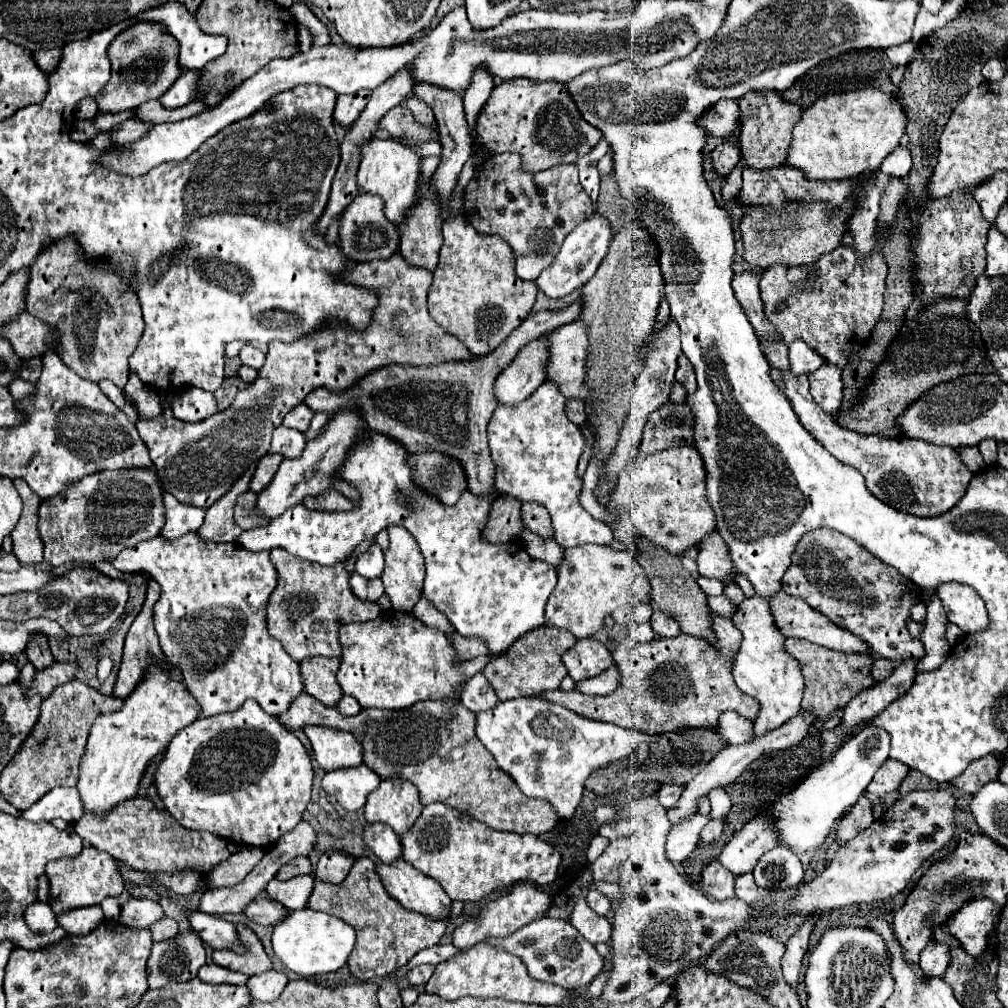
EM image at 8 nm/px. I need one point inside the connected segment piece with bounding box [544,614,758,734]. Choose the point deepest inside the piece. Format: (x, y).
(665, 685)

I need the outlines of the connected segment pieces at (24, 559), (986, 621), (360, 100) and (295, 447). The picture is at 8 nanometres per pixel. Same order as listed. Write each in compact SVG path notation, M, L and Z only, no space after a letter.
M14 480L14 486L24 502L22 516L11 533L13 540L13 553L23 564L38 564L44 560L43 542L40 542L38 534L38 504L40 498L34 496L34 492L28 488L24 480Z
M942 584L938 588L938 596L944 604L948 620L960 626L964 634L984 632L990 626L990 618L984 608L984 602L970 586Z
M358 90L356 94L340 94L334 110L336 122L340 122L344 128L352 126L354 120L360 116L364 106L370 100L370 90Z
M278 426L274 430L270 452L278 452L284 458L298 458L302 454L304 446L306 446L306 442L304 442L304 434L302 432L290 430L286 426Z

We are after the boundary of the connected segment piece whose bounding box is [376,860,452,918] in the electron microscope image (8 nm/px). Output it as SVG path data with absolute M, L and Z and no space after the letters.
M398 860L398 864L376 862L376 872L386 892L404 908L436 918L448 918L452 900L442 892L442 886L414 870L406 860Z

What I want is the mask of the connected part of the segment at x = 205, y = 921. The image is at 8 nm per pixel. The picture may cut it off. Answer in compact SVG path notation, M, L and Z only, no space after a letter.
M190 910L186 918L188 918L190 928L196 930L198 936L214 950L228 948L228 950L242 952L242 944L238 940L238 934L232 922L220 916L208 916L206 912L200 912L200 910Z

